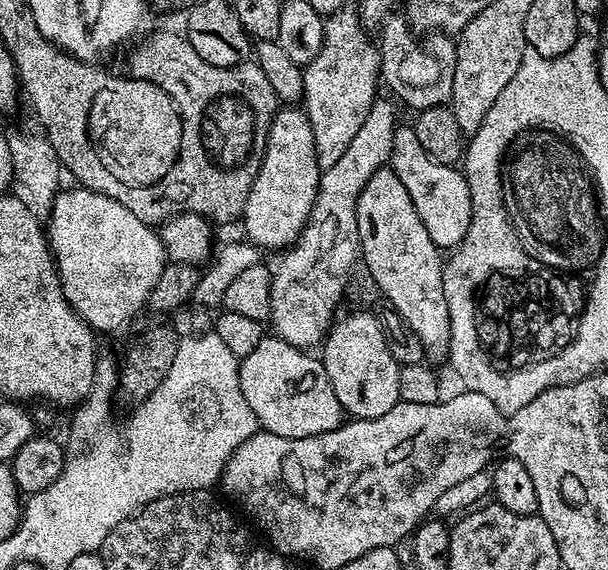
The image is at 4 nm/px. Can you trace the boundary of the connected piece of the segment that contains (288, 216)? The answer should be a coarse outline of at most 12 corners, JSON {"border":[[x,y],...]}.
{"border":[[299,106],[271,120],[243,207],[242,235],[290,248],[320,175],[313,126]]}

